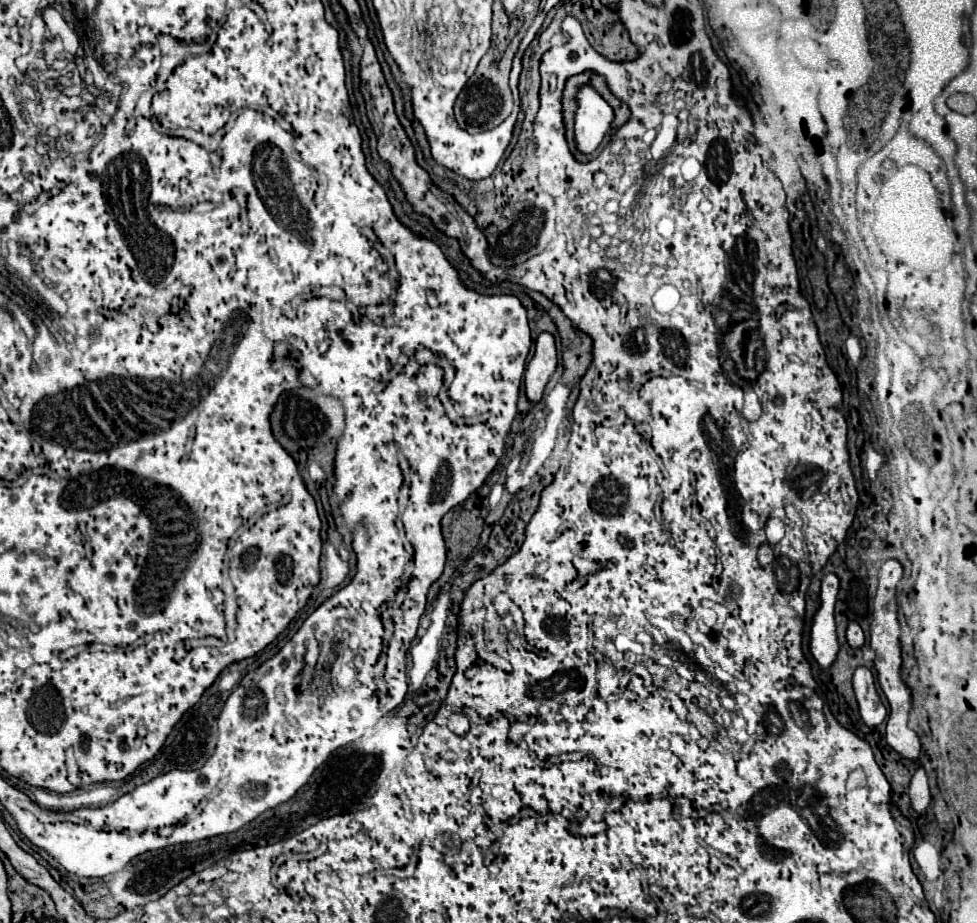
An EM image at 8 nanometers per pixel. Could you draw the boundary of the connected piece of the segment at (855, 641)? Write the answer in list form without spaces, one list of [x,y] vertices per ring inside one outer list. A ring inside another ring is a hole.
[[[852,622],[852,624],[848,626],[846,638],[848,638],[848,644],[850,644],[852,648],[860,648],[860,646],[864,644],[864,632],[862,632],[862,628],[858,626],[858,622]]]

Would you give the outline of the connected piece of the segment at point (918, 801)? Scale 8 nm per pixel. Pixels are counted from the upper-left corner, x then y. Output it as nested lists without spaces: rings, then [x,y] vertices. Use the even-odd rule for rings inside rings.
[[[918,768],[910,782],[910,804],[918,814],[926,814],[926,808],[930,804],[930,790],[928,790],[928,776],[924,768]]]

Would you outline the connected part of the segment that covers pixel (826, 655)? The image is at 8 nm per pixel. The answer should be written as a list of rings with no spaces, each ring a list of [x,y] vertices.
[[[826,574],[820,586],[820,608],[812,616],[810,626],[810,654],[822,670],[830,666],[830,655],[837,655],[839,643],[834,619],[834,602],[840,588],[836,574]]]

